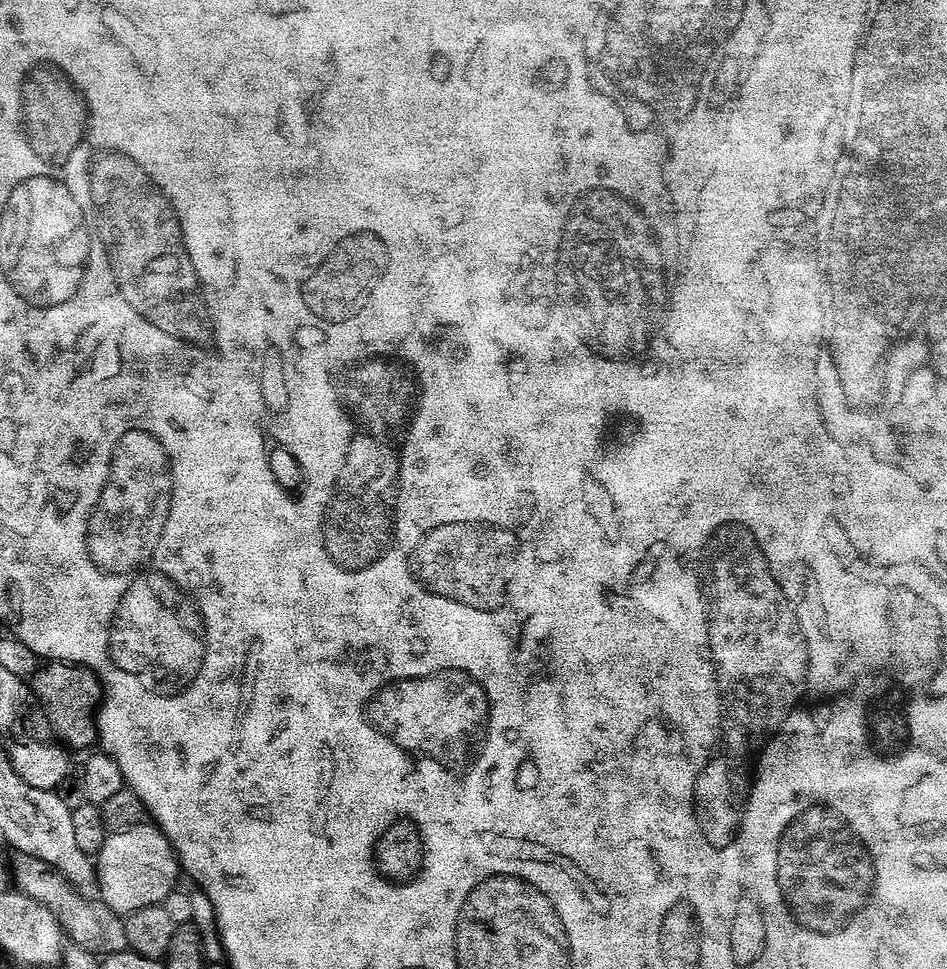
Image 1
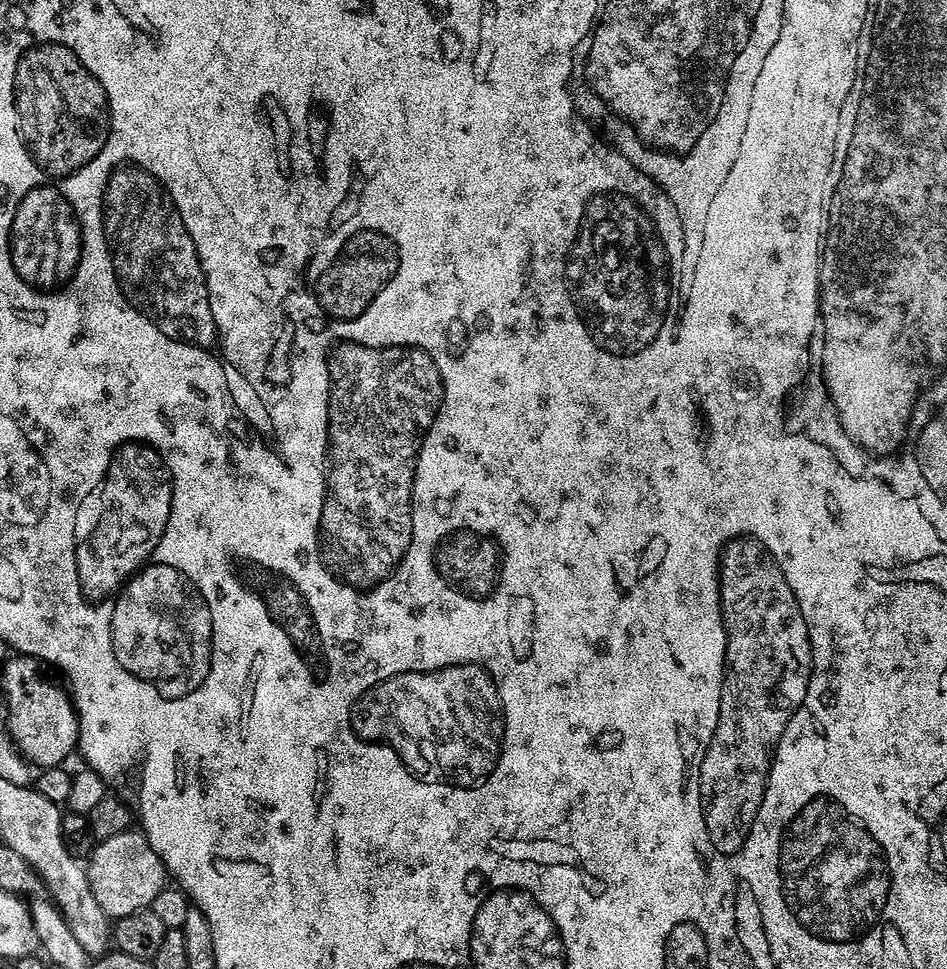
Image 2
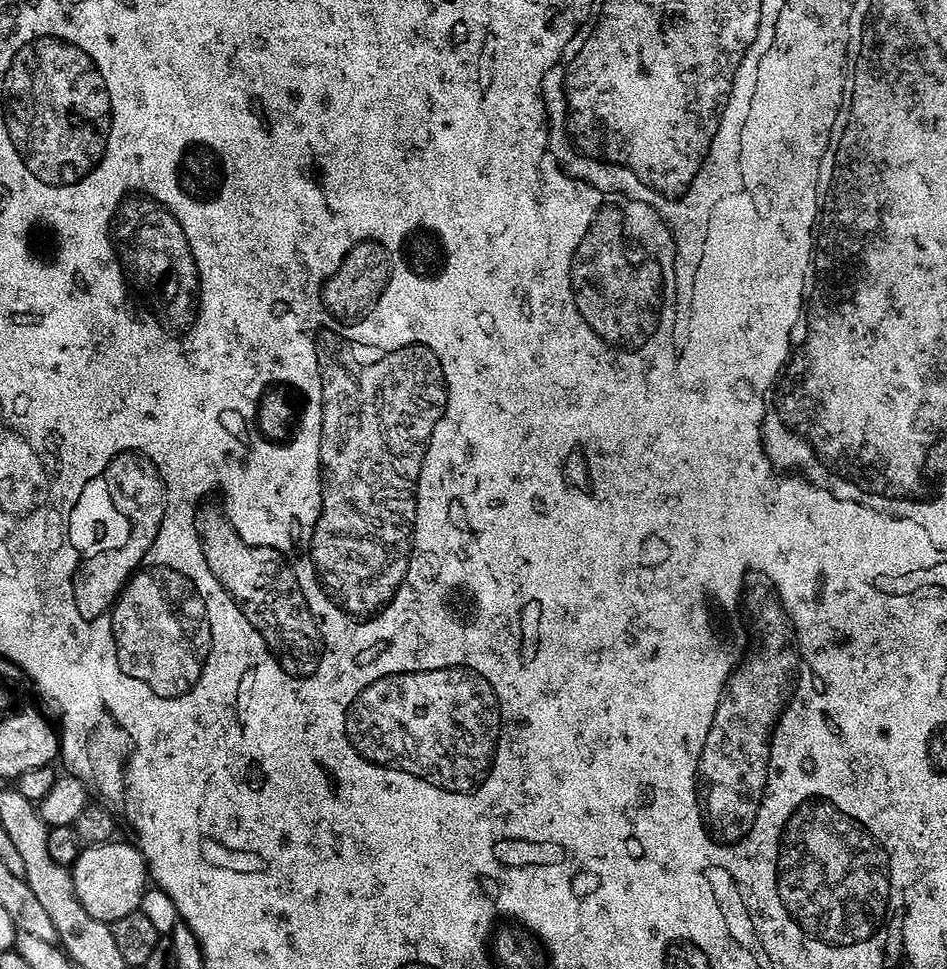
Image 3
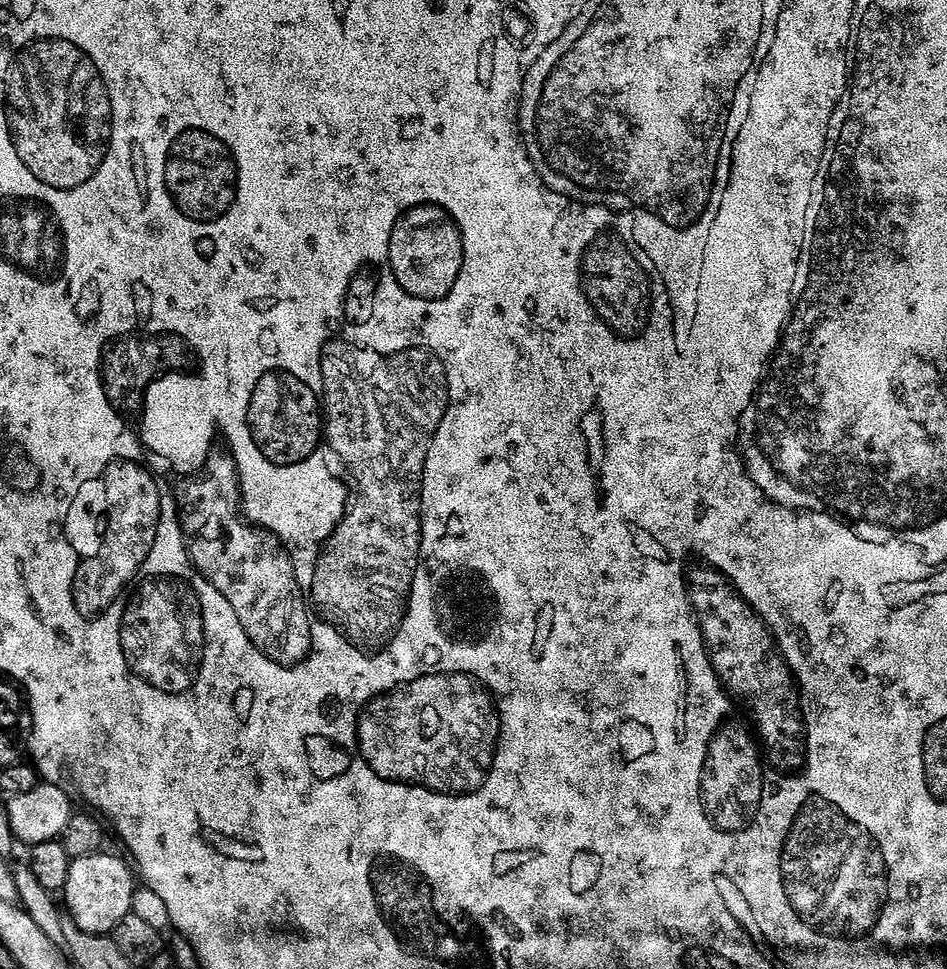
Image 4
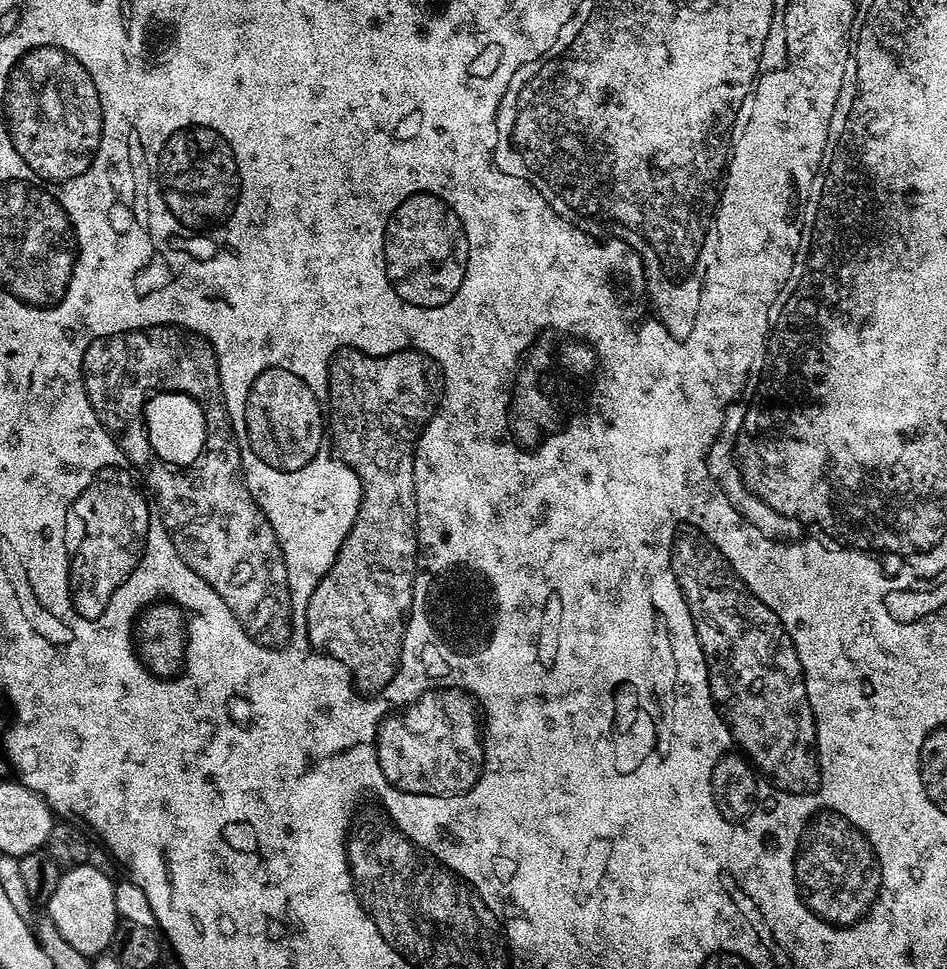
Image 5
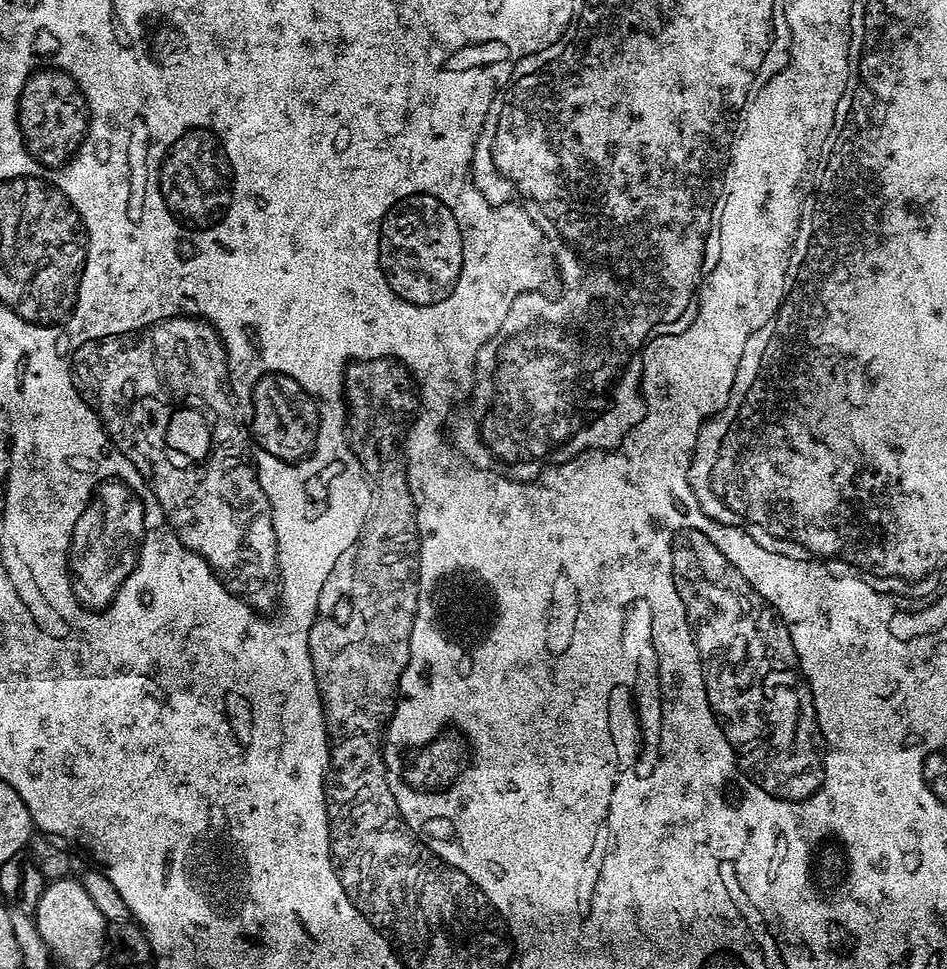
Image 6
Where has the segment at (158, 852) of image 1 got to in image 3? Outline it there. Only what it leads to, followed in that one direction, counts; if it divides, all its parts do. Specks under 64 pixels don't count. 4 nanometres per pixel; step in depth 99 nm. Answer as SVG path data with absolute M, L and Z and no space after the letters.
M113 842L93 848L84 848L81 856L76 860L76 868L71 869L74 886L90 918L110 925L141 911L144 894L150 888L148 864L139 847L135 843L120 843Z

